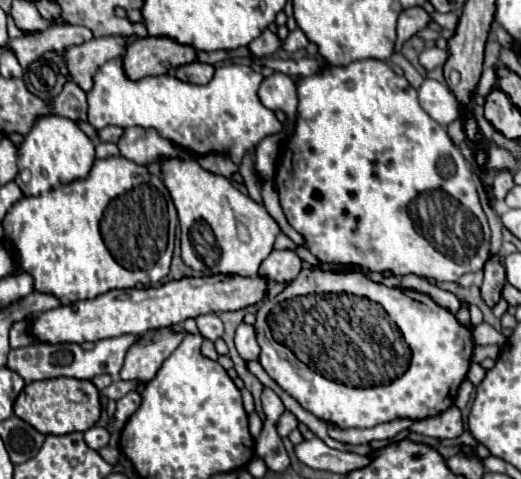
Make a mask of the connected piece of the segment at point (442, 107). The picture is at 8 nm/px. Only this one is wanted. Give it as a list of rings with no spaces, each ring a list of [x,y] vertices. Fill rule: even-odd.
[[[424,79],[422,87],[418,89],[418,99],[420,99],[422,109],[444,129],[460,117],[458,101],[454,99],[454,95],[446,87],[446,83],[438,83],[434,79]]]

